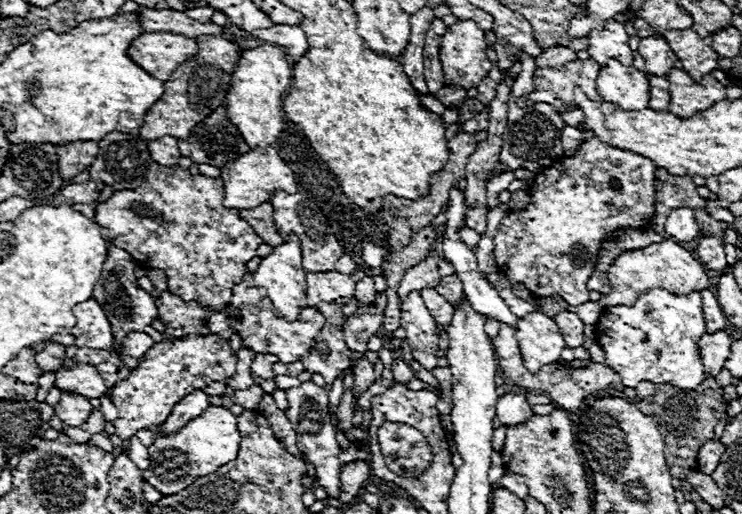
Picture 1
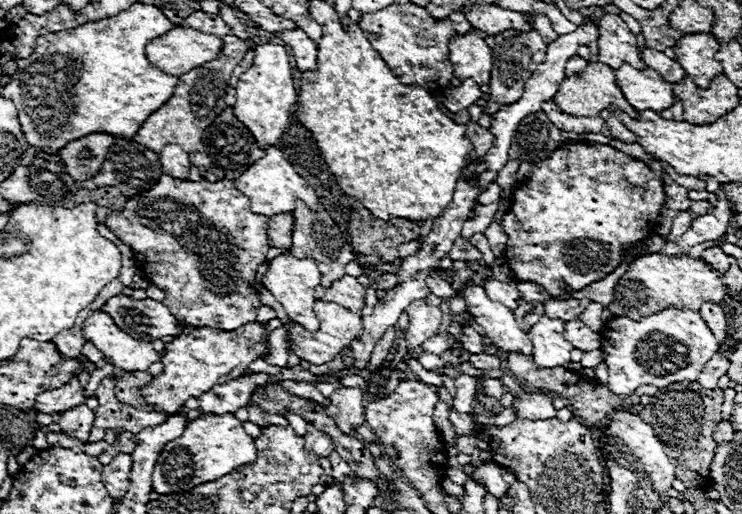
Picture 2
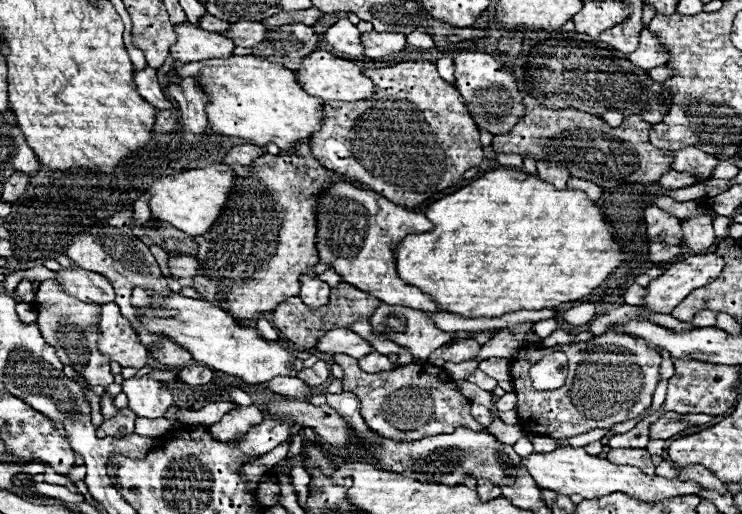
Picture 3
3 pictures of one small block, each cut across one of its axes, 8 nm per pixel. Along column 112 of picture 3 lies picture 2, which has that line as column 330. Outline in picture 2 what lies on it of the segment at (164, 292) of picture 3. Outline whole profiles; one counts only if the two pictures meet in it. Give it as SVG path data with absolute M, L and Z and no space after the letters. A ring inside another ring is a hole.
M300 204L300 208L296 208L296 212L292 212L292 214L296 216L296 228L294 228L290 252L300 256L300 258L302 256L312 256L316 260L318 270L320 270L320 292L324 292L336 280L346 276L346 264L350 264L354 260L350 244L346 242L344 234L340 232L338 224L332 220L332 216L326 208L320 206L316 212L312 212L306 204Z

